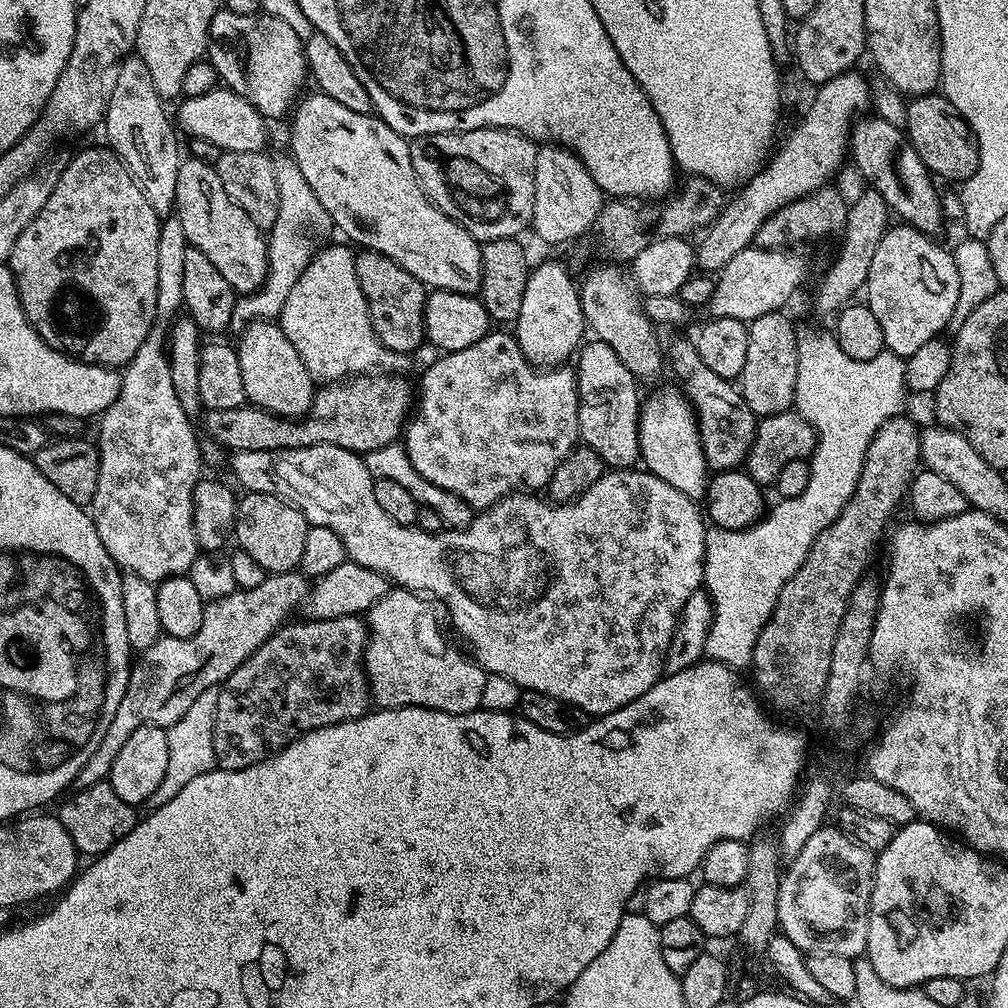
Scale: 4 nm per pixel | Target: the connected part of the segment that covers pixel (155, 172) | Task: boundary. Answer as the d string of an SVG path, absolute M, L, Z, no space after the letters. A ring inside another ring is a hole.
M129 55L115 69L115 76L116 81L113 84L111 81L106 96L102 121L102 129L108 135L107 147L124 161L136 179L136 185L142 194L146 194L146 202L154 206L156 215L161 218L171 217L176 208L178 170L182 163L180 148L176 145L178 132L173 117L164 109L165 101L154 90L154 82L139 55Z

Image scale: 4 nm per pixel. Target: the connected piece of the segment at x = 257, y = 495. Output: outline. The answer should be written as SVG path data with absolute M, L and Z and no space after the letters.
M245 491L236 501L236 530L234 540L239 551L250 554L266 574L291 572L299 569L302 546L306 546L309 522L295 504L271 491Z

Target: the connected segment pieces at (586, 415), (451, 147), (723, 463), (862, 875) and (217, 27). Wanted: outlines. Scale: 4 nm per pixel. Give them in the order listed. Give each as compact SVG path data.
M595 338L589 339L579 349L574 360L574 371L580 395L580 440L594 449L598 458L602 458L602 462L609 469L633 467L640 460L640 443L636 431L640 425L642 403L642 392L640 396L636 389L636 376L626 370L622 358L618 358L618 354L614 354L614 350L606 346L606 342Z
M475 128L465 132L439 132L415 137L409 143L410 162L424 193L451 220L457 220L475 240L506 240L519 237L534 214L534 174L537 145L521 132L510 128Z
M691 339L676 340L669 348L667 345L666 360L670 372L672 368L673 374L681 380L682 391L696 413L696 425L700 428L700 441L709 469L713 473L737 471L747 461L750 448L754 446L758 423L754 410L746 406L746 398L735 383L714 374L714 370L702 362Z
M836 826L819 828L794 857L780 877L778 890L779 931L805 954L825 952L860 958L868 951L868 915L872 883L876 877L876 856L866 846L852 840Z
M227 10L216 12L210 22L206 56L223 87L245 96L269 121L279 116L287 117L301 99L304 83L310 80L304 40L277 16L239 16Z

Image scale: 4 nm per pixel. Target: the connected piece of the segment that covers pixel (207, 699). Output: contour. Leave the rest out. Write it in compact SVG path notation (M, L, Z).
M219 687L205 690L198 694L198 699L191 704L190 710L178 718L166 730L168 745L170 746L170 762L166 762L166 775L162 777L162 783L154 794L150 794L147 802L149 809L166 806L166 802L172 801L189 782L194 782L202 774L213 771L217 767L216 755L214 754L214 718L218 710Z

